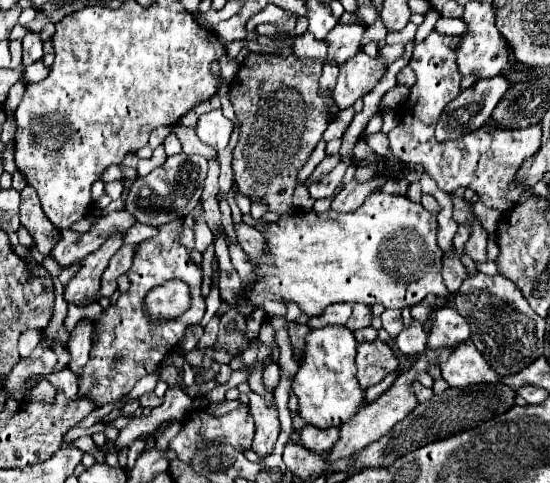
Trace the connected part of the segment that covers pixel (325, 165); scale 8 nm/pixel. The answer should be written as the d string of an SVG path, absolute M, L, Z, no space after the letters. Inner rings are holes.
M332 155L332 157L324 157L324 161L314 169L314 173L306 179L306 183L304 185L308 185L310 187L310 183L314 183L314 179L322 179L322 175L326 175L326 173L330 173L336 165L340 163L340 155Z

